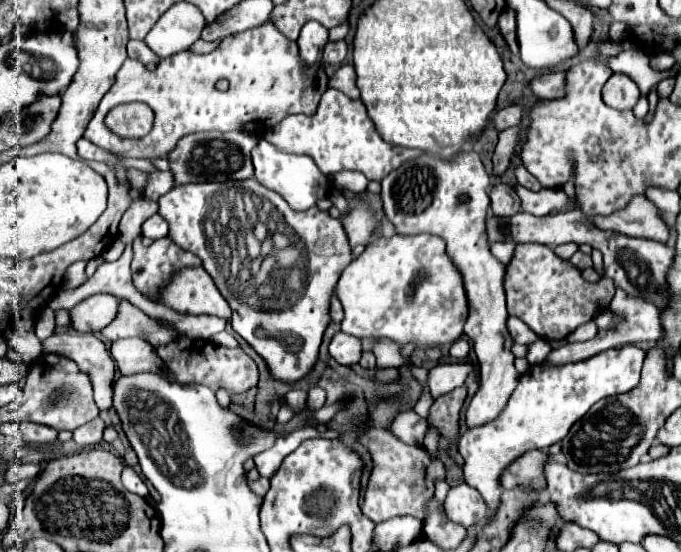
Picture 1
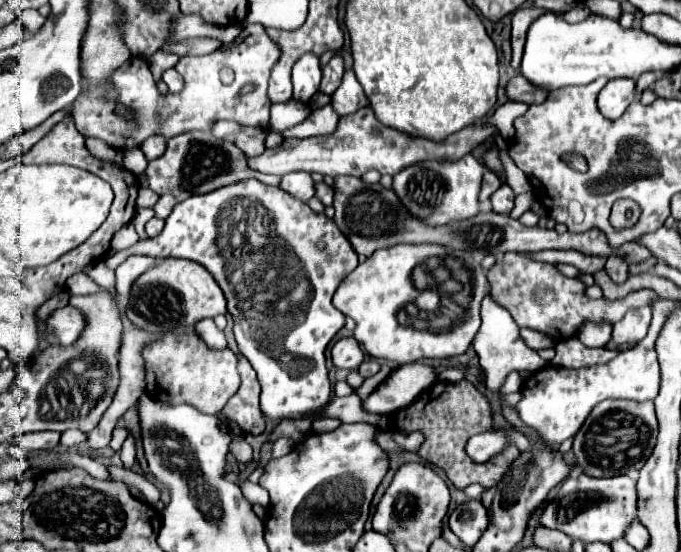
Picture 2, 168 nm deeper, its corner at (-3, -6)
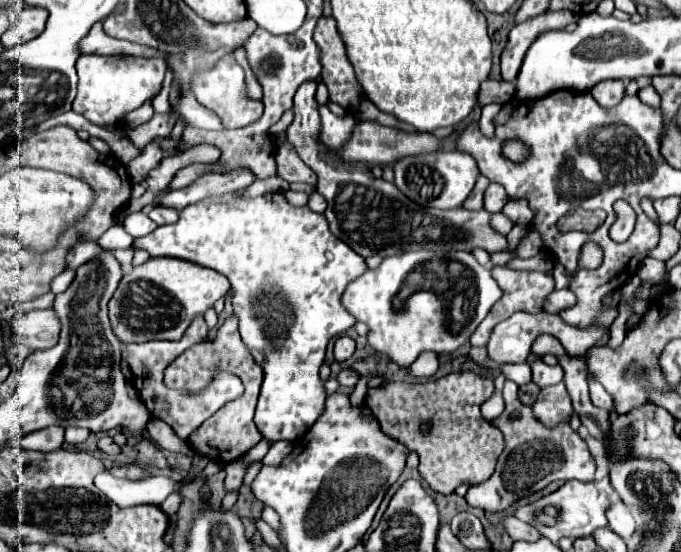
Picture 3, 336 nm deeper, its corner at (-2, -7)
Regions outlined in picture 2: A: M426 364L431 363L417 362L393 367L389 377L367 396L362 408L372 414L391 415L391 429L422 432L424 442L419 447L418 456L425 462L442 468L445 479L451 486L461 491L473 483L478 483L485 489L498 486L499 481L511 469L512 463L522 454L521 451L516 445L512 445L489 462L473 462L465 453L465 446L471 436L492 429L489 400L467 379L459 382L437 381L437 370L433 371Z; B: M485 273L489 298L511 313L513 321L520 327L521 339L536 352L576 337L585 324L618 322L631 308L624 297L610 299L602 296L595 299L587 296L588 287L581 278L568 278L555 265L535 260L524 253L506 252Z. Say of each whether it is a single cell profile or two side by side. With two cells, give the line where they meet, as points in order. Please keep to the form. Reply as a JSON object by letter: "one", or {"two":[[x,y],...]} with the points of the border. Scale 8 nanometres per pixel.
{"A":{"two":[[436,380],[407,407],[398,409],[391,415]]},"B":{"two":[[520,327],[530,327],[541,331],[555,343]]}}

